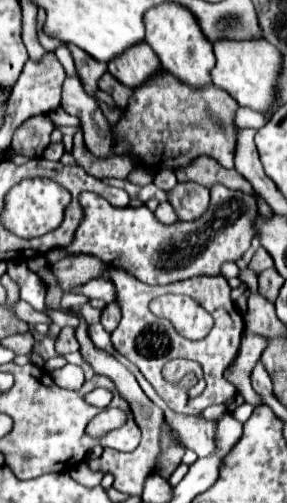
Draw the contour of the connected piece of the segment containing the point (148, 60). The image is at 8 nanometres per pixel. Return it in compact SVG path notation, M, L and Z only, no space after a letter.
M146 41L128 47L108 63L108 71L128 87L138 87L142 81L152 77L154 71L160 71L160 67L160 59L154 55Z

